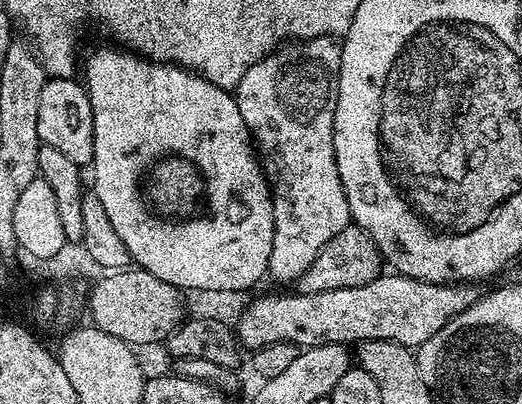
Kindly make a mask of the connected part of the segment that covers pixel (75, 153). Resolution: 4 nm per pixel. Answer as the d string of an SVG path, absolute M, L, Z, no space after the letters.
M50 77L40 91L40 104L36 118L38 138L48 147L68 155L79 167L94 164L94 128L92 127L92 103L89 92L81 80L74 77Z

